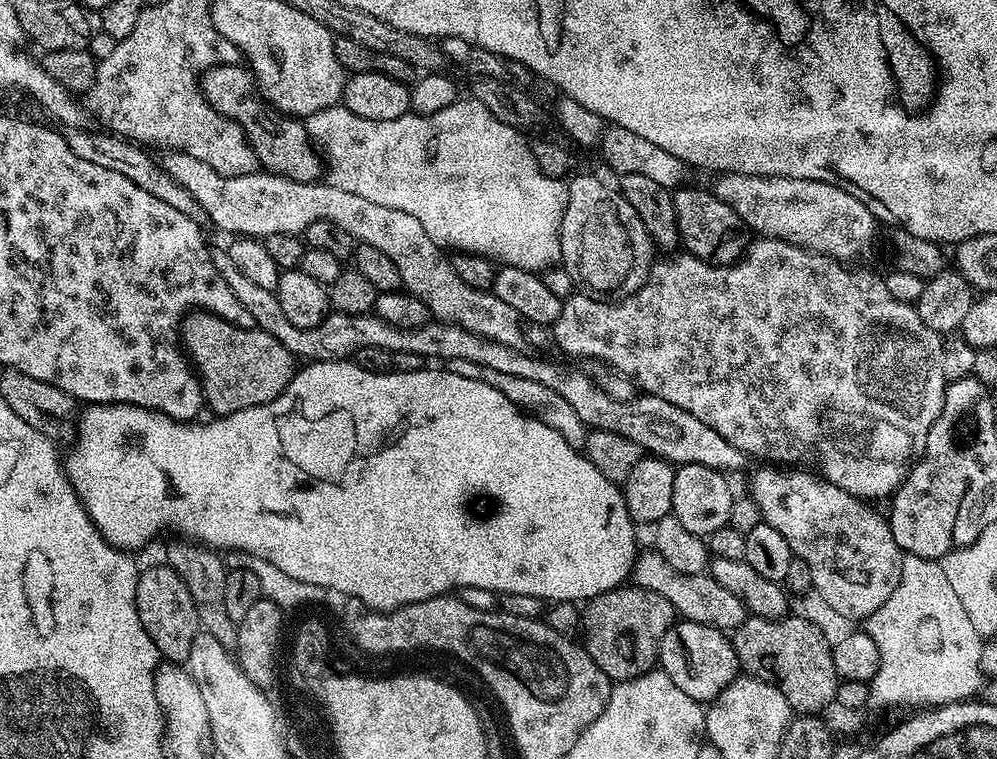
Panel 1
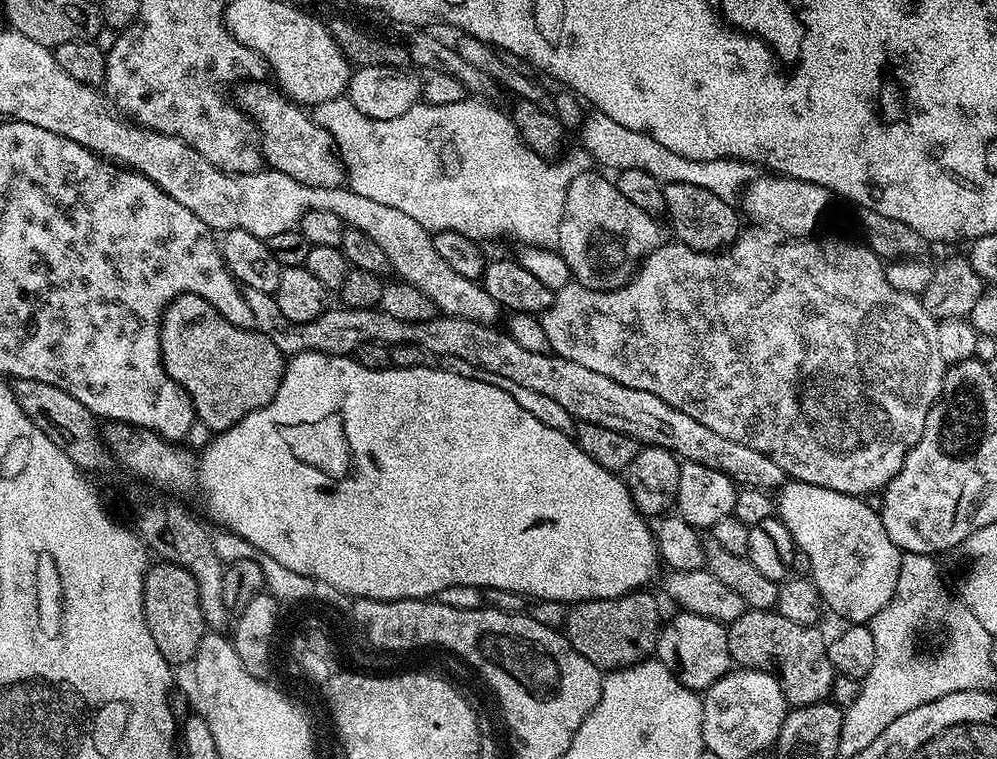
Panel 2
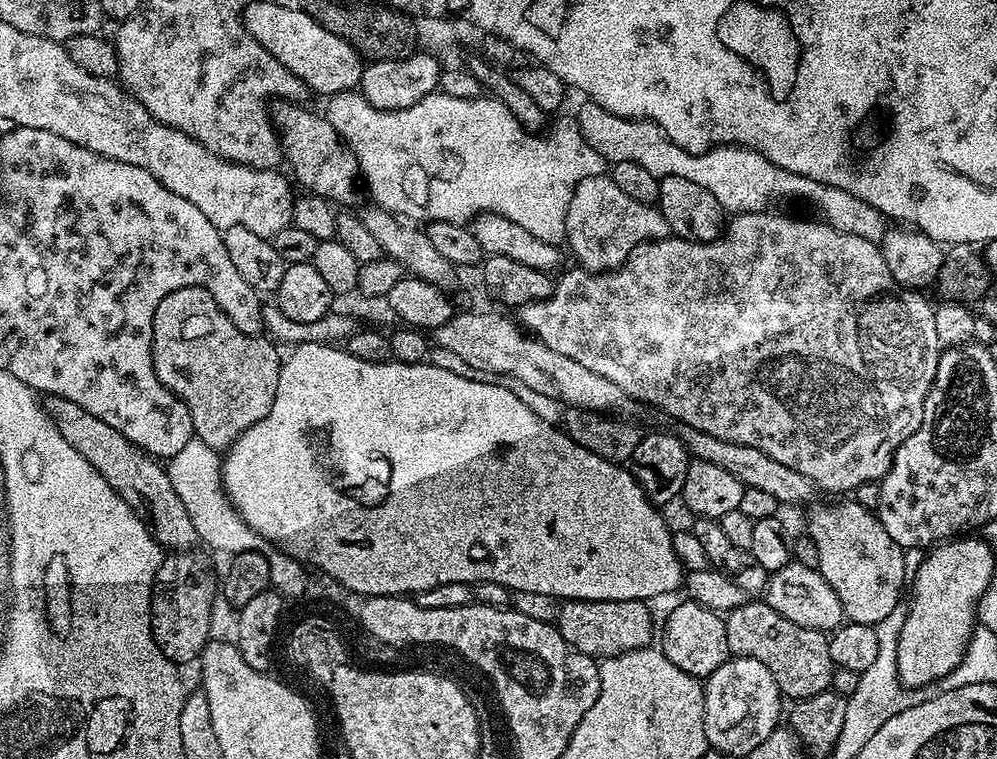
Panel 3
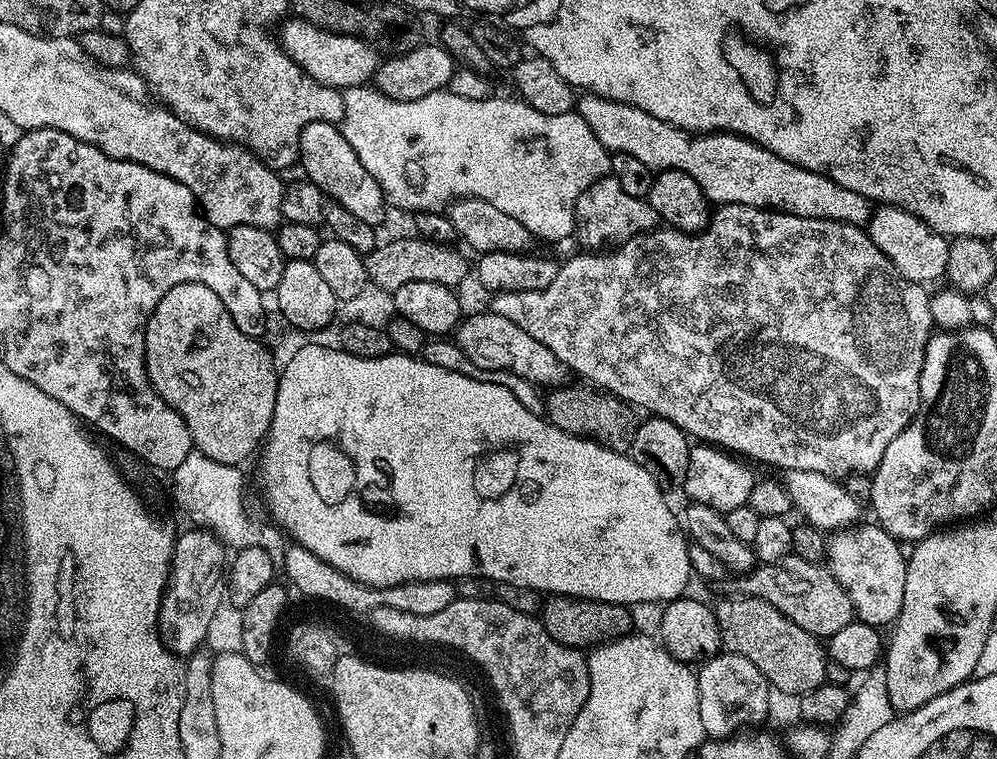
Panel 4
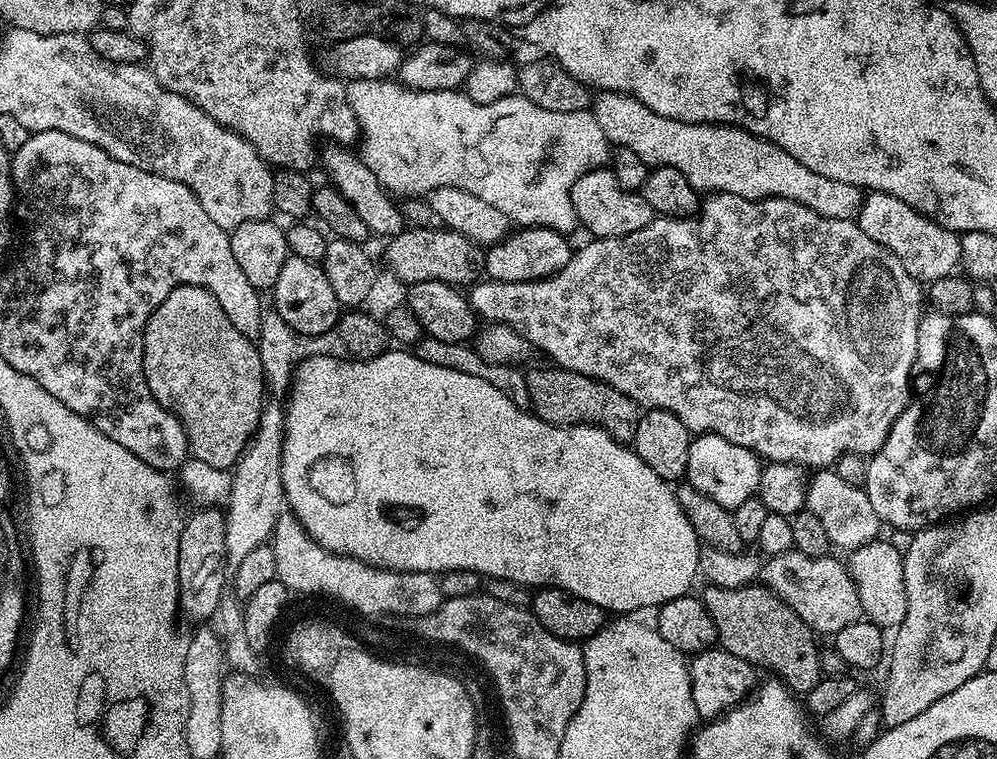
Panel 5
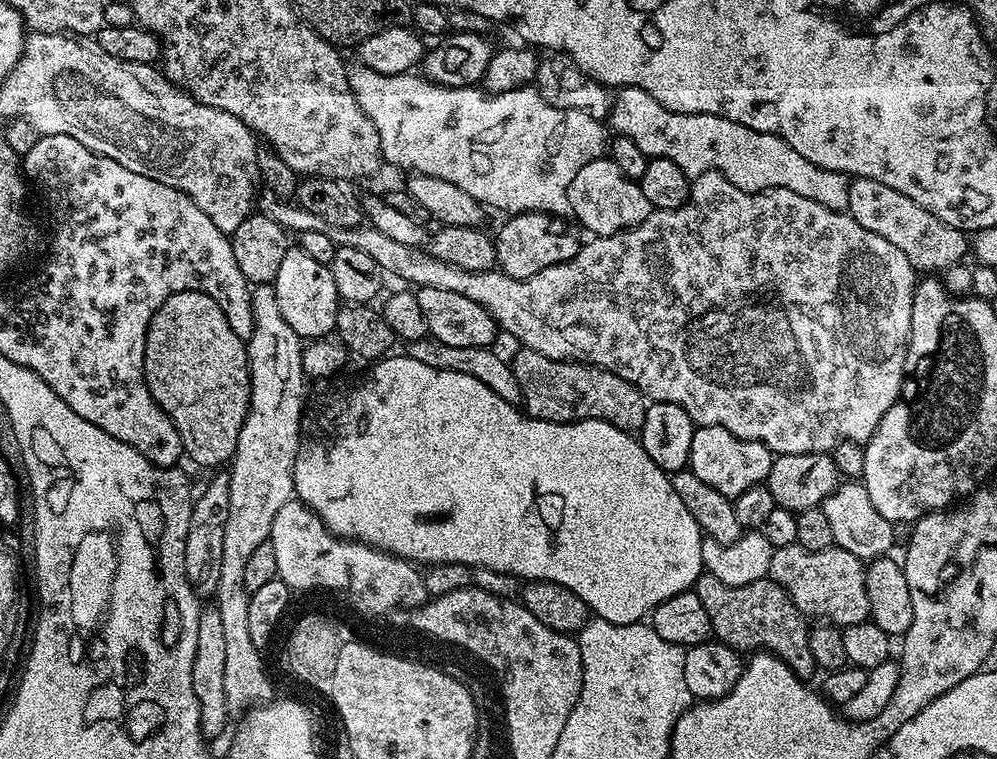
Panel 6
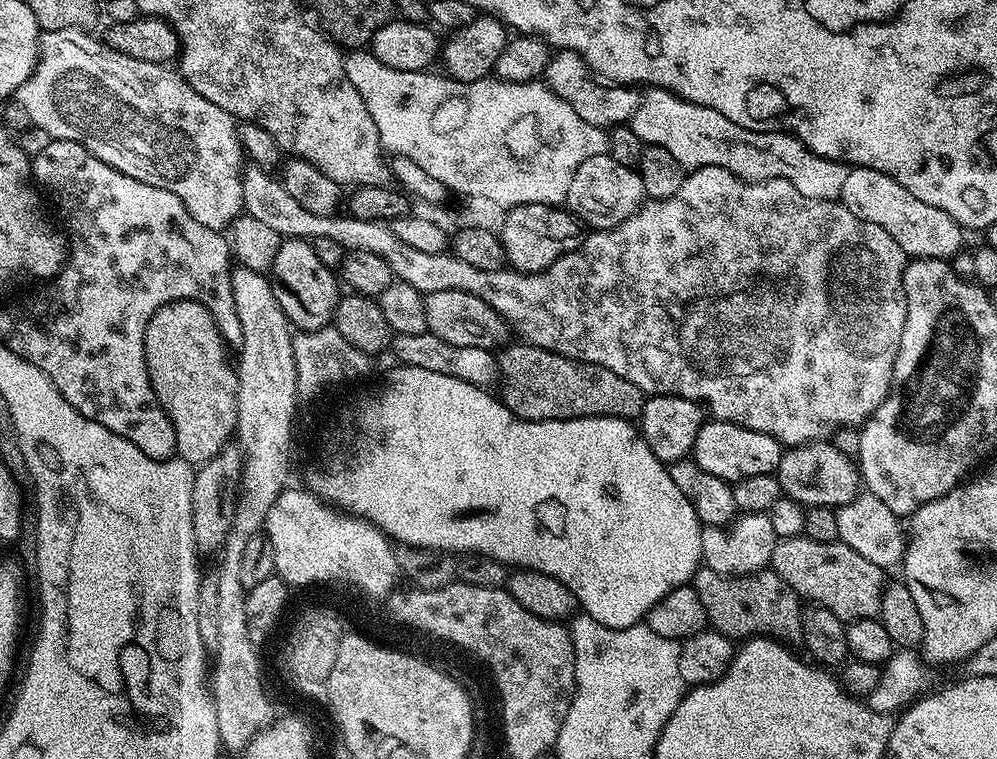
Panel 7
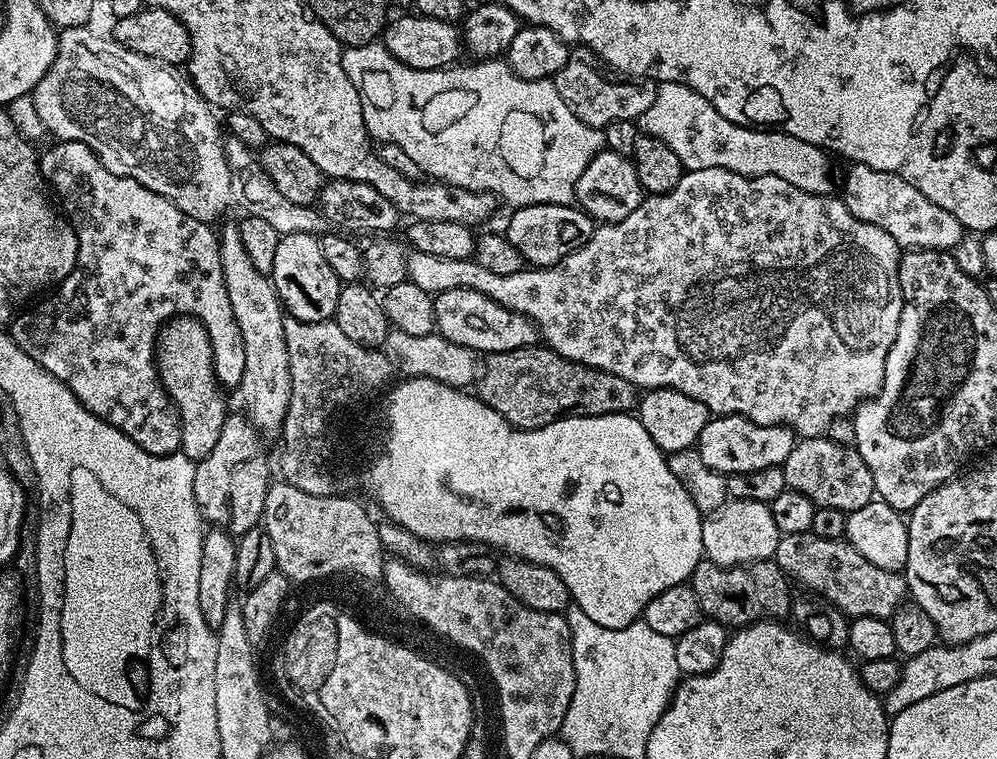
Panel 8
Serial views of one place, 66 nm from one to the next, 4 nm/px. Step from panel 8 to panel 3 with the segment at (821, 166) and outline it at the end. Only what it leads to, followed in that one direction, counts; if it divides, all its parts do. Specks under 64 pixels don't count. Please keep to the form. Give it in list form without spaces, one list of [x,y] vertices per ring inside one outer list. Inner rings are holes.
[[[584,102],[581,106],[578,123],[586,142],[590,142],[590,146],[598,150],[609,165],[638,162],[638,166],[650,170],[650,174],[658,178],[673,176],[698,182],[698,186],[706,186],[706,190],[718,198],[725,213],[762,212],[769,207],[768,200],[805,200],[823,223],[846,234],[858,234],[858,238],[879,244],[889,230],[888,217],[874,210],[870,202],[862,202],[862,198],[854,198],[854,194],[838,190],[838,186],[826,186],[822,182],[814,182],[814,178],[782,170],[782,166],[774,166],[770,158],[749,148],[726,144],[709,152],[687,152],[682,150],[682,146],[674,146],[672,139],[653,120],[631,120],[610,114],[610,110],[591,102]]]

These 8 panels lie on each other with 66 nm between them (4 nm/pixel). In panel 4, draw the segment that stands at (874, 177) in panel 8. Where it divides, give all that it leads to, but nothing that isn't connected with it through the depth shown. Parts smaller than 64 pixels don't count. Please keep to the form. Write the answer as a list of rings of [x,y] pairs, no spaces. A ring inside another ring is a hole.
[[[893,204],[877,207],[866,225],[868,237],[894,262],[894,270],[902,278],[915,284],[931,285],[931,280],[936,280],[948,271],[948,246],[949,237],[938,234],[926,222],[922,222],[914,214],[904,208],[895,208]]]

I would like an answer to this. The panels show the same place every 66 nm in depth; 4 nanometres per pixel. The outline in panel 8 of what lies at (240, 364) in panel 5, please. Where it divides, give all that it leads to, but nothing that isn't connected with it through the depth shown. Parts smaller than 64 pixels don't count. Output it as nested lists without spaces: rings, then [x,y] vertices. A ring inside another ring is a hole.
[[[175,316],[167,320],[156,335],[156,375],[159,376],[166,394],[172,399],[176,413],[180,416],[180,451],[193,462],[206,458],[210,450],[218,442],[218,434],[222,434],[225,416],[229,415],[230,408],[224,405],[225,389],[216,378],[216,367],[212,357],[212,343],[206,334],[200,320],[193,316]]]

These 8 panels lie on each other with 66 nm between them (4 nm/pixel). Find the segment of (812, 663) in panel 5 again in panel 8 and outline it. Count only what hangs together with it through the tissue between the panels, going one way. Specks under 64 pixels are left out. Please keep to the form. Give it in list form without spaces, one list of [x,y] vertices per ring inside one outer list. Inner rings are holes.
[[[703,558],[697,559],[690,577],[690,583],[694,594],[698,598],[698,606],[701,613],[707,619],[716,620],[729,629],[747,628],[750,624],[756,624],[759,620],[783,621],[792,611],[793,585],[789,577],[777,566],[775,559],[759,560],[753,564],[737,564],[734,568],[723,568],[714,562]]]

